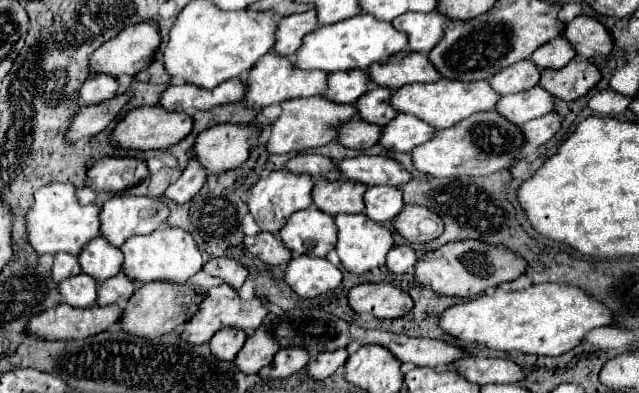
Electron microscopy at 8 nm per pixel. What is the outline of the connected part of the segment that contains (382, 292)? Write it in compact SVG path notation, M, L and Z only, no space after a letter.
M363 283L349 291L349 305L357 313L371 313L377 319L397 319L413 309L413 299L389 283Z

